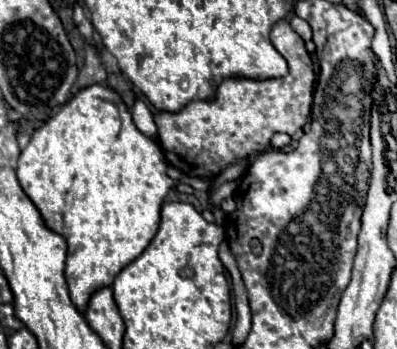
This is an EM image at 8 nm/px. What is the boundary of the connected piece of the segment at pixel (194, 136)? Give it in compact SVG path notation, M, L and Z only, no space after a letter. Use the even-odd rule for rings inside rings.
M281 19L271 29L273 47L285 57L289 73L279 79L247 79L227 77L215 91L213 99L191 101L181 111L159 111L153 115L157 125L157 141L169 165L191 177L213 177L229 163L259 155L271 147L275 133L295 135L311 115L315 73L301 37ZM189 155L197 155L189 159ZM203 155L211 155L211 163L203 163Z

